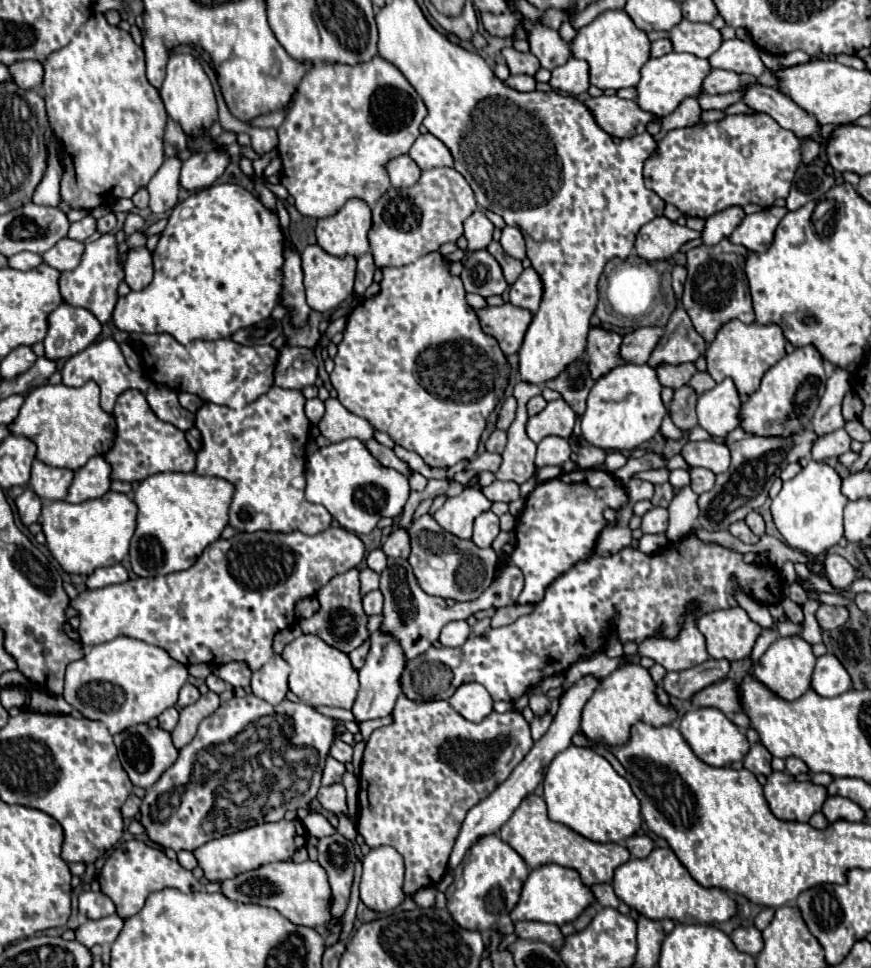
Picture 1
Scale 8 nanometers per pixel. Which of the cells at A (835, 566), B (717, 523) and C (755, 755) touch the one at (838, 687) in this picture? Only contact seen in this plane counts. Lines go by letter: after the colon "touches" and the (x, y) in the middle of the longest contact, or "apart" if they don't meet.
A: apart
B: apart
C: apart

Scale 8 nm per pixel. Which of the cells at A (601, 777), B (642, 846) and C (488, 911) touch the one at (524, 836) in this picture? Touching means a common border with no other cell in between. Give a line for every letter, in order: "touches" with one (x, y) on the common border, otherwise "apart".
A: touches (574, 830)
B: touches (627, 849)
C: touches (514, 849)

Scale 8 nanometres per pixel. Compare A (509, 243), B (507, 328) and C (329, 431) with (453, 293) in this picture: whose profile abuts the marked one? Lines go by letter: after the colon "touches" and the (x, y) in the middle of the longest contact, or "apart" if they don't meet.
A: apart
B: touches (490, 334)
C: touches (355, 414)

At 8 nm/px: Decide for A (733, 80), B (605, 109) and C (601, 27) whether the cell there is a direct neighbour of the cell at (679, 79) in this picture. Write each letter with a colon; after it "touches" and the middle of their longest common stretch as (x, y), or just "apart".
A: touches (705, 78)
B: touches (646, 110)
C: touches (640, 72)

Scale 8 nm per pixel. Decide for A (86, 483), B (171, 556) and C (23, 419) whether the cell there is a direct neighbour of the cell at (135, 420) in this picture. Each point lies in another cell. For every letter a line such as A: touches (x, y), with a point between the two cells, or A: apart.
A: touches (110, 467)
B: touches (164, 472)
C: touches (115, 433)

